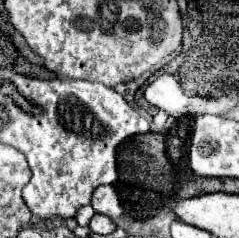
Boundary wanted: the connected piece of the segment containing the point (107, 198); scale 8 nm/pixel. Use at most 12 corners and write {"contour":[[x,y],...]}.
{"contour":[[110,184],[94,190],[92,208],[118,220],[124,214]]}

